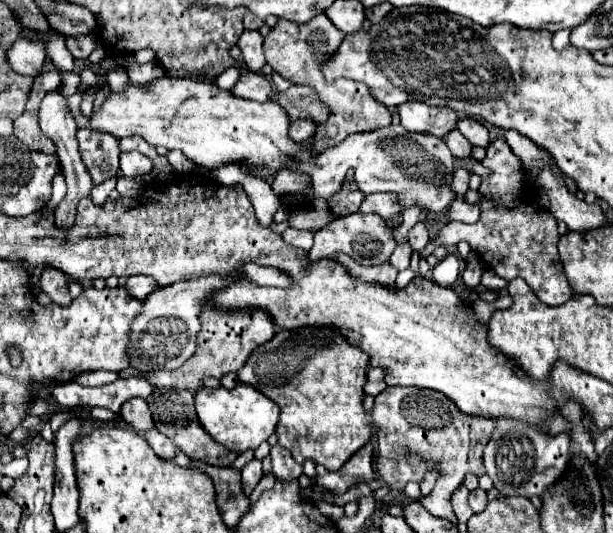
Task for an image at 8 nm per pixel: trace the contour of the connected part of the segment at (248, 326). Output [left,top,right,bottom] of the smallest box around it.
[147,307,277,393]

